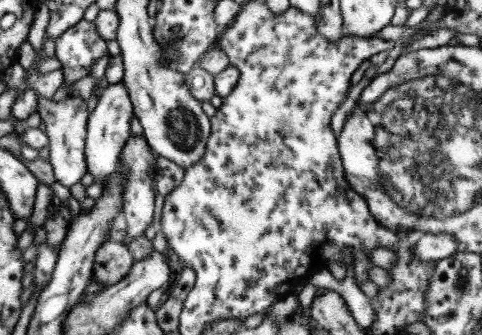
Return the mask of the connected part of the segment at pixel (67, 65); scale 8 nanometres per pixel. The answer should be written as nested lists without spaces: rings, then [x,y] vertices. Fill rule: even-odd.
[[[83,18],[54,40],[54,56],[61,64],[64,86],[88,76],[90,66],[107,54],[106,41],[98,35],[94,24]]]

